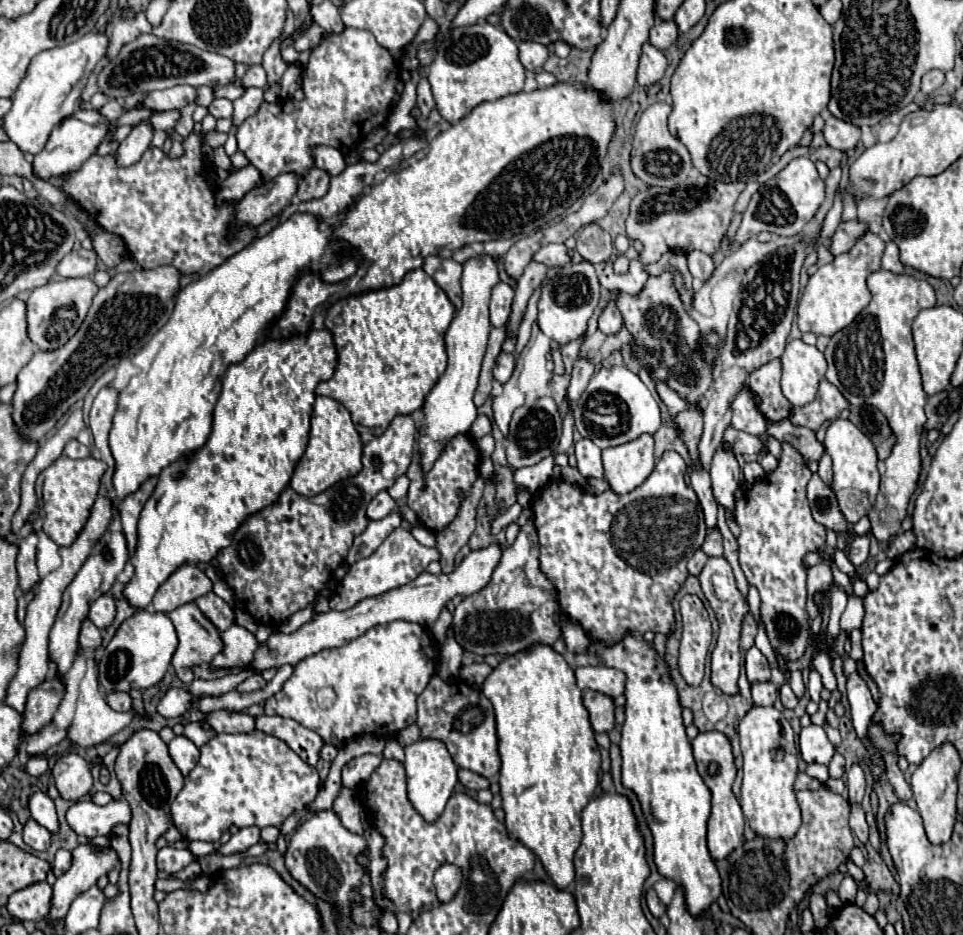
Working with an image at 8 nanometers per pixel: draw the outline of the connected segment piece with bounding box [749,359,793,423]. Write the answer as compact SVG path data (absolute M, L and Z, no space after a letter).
M779 359L765 363L763 367L759 367L759 371L753 371L749 375L749 389L751 389L751 393L755 393L755 397L759 401L757 409L771 423L787 419L793 411L793 405L781 393L779 379L781 379L781 361Z

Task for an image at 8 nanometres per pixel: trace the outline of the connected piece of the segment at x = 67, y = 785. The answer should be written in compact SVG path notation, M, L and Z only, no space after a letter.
M79 753L59 757L51 769L55 787L65 801L79 801L93 787L91 765Z

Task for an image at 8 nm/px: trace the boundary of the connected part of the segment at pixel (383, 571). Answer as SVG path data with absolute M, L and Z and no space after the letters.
M399 527L377 547L377 551L373 555L359 559L351 565L349 573L341 579L335 595L329 599L329 607L337 609L337 611L345 611L345 609L353 607L355 603L359 603L361 599L377 597L385 591L397 589L401 585L413 581L419 573L423 573L431 561L439 561L439 559L441 559L441 555L437 549L417 543L409 531Z

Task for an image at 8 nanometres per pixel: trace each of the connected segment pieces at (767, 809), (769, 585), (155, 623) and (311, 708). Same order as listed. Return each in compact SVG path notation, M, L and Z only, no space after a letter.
M753 707L741 719L737 731L743 751L741 809L745 821L761 839L791 839L801 825L801 813L793 789L799 759L793 729L775 707Z
M781 443L781 461L777 469L757 481L735 507L735 519L741 527L739 535L739 565L751 585L759 589L761 595L761 621L765 625L767 637L775 651L787 661L799 659L811 637L811 619L805 611L807 601L807 569L803 567L803 557L809 551L817 551L825 545L825 527L811 517L805 487L811 479L811 471L803 455L791 447L791 443Z
M145 609L135 613L137 615L131 615L119 625L99 661L99 687L105 693L131 689L141 691L159 683L177 649L177 633L167 613L149 613Z
M391 621L371 627L361 637L349 641L343 647L323 649L295 665L293 677L283 685L283 689L265 701L267 715L281 715L295 719L303 727L315 731L323 743L333 747L343 747L349 739L357 735L375 735L383 739L395 737L401 729L415 723L417 697L427 687L429 679L437 669L437 647L427 627L411 621Z

